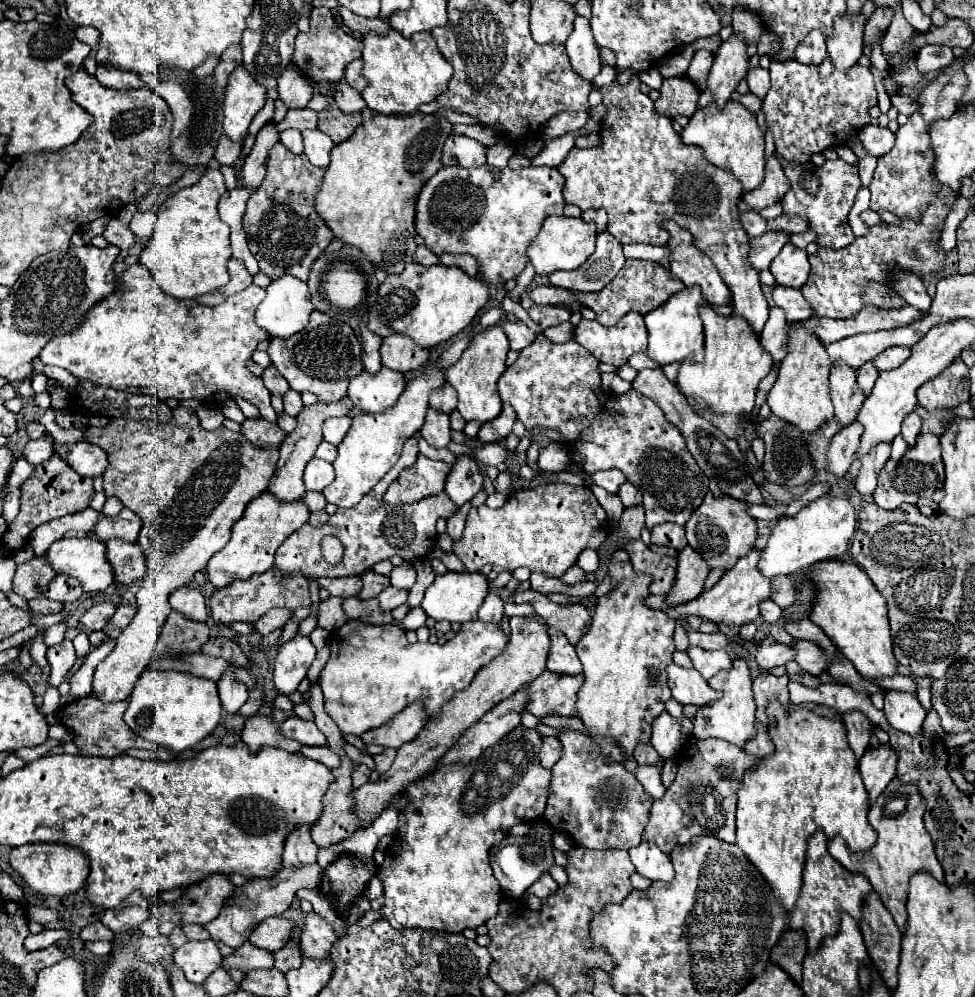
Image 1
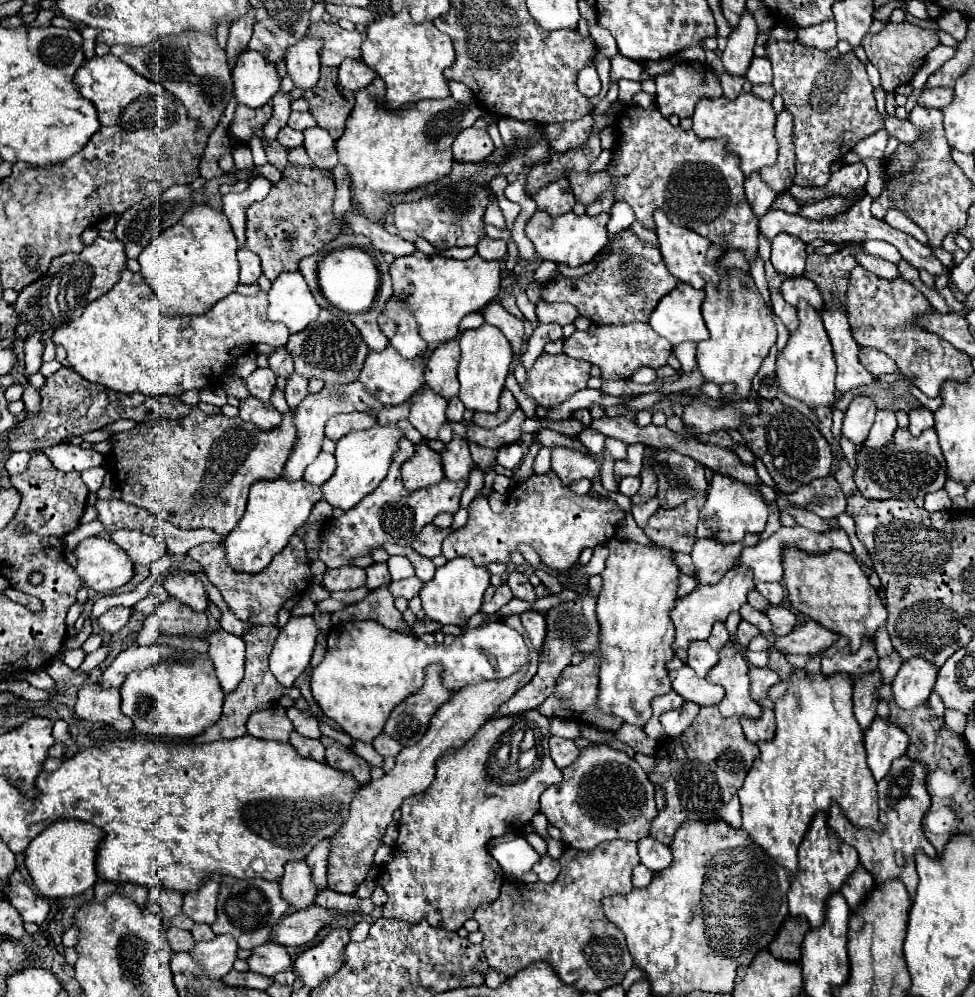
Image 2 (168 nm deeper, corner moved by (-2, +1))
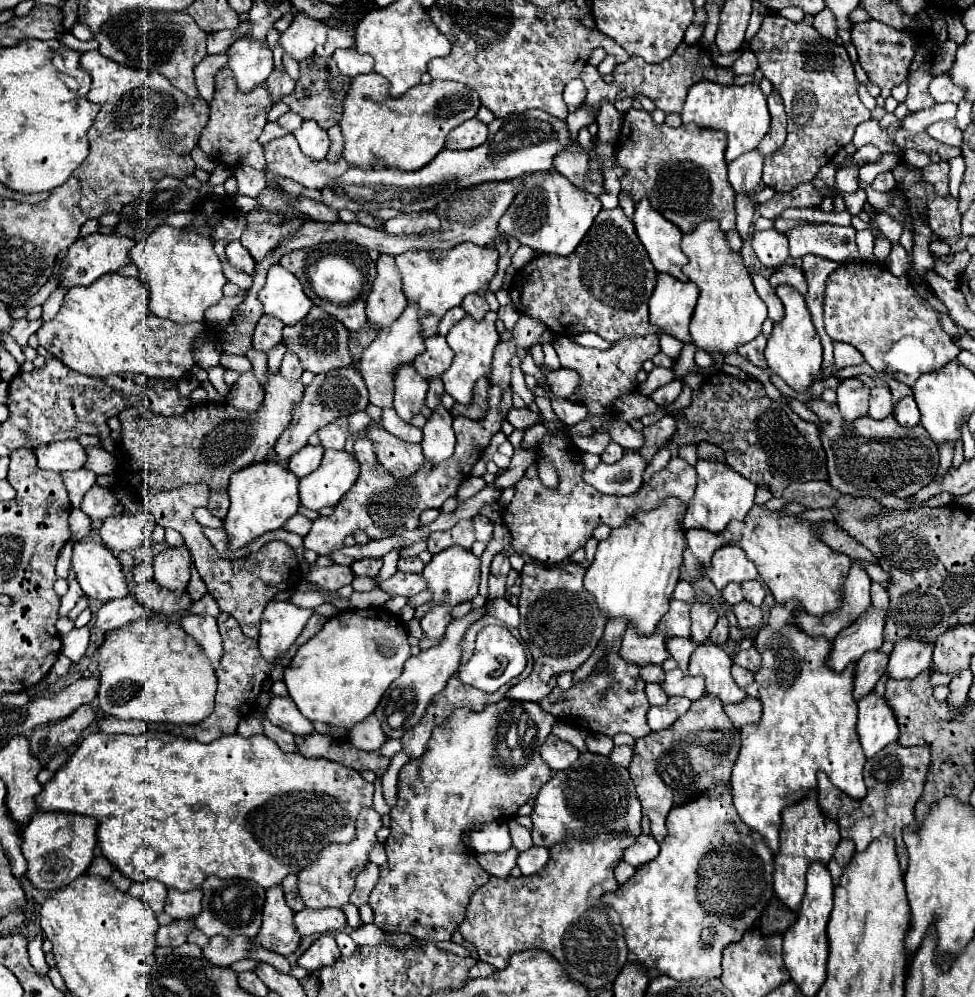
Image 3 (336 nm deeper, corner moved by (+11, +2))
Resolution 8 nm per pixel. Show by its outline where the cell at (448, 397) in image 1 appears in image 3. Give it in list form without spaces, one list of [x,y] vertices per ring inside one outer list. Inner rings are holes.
[[[433,335],[429,339],[425,339],[425,353],[417,355],[417,359],[413,361],[415,369],[425,377],[425,379],[431,379],[431,377],[439,377],[445,373],[445,369],[451,365],[453,361],[453,351],[451,347],[447,345],[445,337],[441,335]]]

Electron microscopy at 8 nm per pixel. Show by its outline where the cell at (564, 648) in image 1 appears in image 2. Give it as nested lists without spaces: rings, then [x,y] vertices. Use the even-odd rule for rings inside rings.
[[[528,610],[524,614],[520,614],[520,620],[532,640],[532,646],[536,652],[542,652],[544,648],[544,642],[546,642],[546,620],[540,612],[534,612],[534,610]]]

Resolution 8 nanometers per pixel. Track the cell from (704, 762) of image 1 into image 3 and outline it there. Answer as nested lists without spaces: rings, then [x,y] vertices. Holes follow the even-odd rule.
[[[709,693],[693,701],[689,711],[671,727],[649,733],[635,743],[629,775],[635,783],[641,811],[651,821],[651,835],[657,841],[667,835],[665,817],[675,805],[695,799],[703,791],[711,789],[711,785],[717,781],[729,781],[739,747],[739,729],[735,729],[725,715],[723,703]]]

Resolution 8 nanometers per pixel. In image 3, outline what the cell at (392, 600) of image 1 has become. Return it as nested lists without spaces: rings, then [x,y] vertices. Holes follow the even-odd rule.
[[[397,571],[393,577],[385,579],[379,583],[379,587],[391,595],[401,595],[401,597],[413,597],[417,593],[421,593],[423,589],[427,589],[427,581],[421,573],[405,573],[405,571]]]

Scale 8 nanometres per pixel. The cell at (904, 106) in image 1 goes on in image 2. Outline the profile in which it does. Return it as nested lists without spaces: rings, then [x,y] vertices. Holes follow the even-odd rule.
[[[922,90],[916,96],[916,104],[918,106],[926,106],[926,108],[944,108],[944,104],[948,104],[952,100],[952,90]]]

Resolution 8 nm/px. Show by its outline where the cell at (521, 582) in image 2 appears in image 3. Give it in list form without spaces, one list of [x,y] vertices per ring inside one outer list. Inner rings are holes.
[[[497,553],[491,561],[491,573],[493,575],[507,575],[511,571],[511,565],[509,565],[509,555],[505,553]]]

